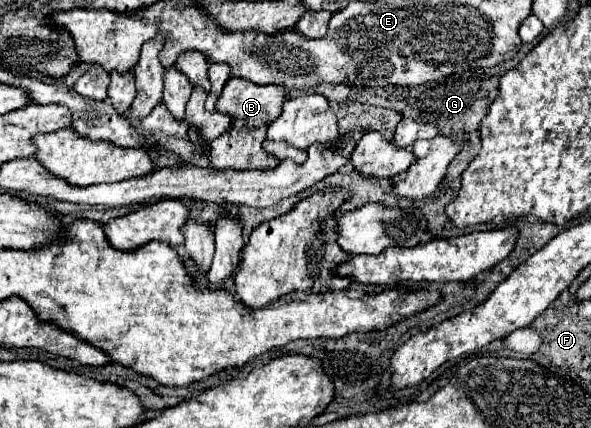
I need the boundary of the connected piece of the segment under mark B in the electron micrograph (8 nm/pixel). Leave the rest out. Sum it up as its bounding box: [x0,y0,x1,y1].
[209,78,287,170]

